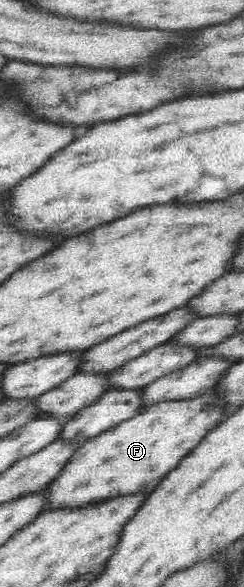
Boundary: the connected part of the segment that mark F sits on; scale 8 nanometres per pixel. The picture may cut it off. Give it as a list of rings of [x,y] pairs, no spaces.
[[[208,393],[198,399],[144,407],[132,419],[78,445],[60,473],[47,483],[47,503],[41,513],[66,507],[82,509],[92,505],[92,501],[104,501],[104,497],[120,497],[120,493],[149,494],[208,432],[218,427],[218,421],[224,421],[222,413]]]

